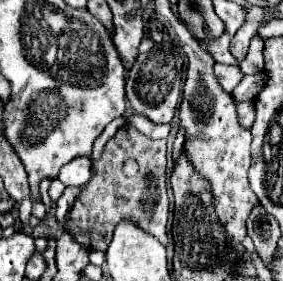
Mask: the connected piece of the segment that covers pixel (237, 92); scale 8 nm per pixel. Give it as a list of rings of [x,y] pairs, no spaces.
[[[244,75],[243,81],[233,89],[233,97],[237,101],[253,101],[261,87],[263,87],[263,75]]]

